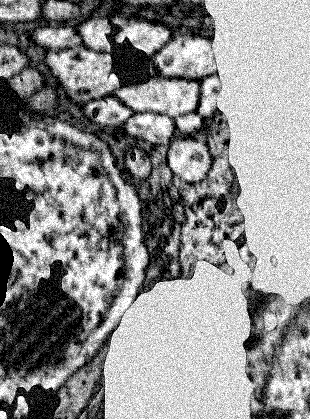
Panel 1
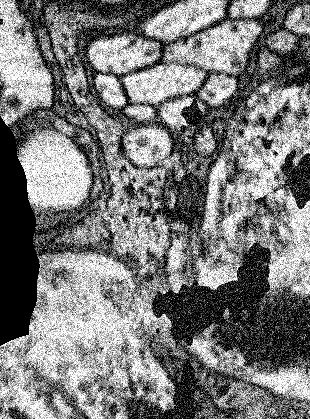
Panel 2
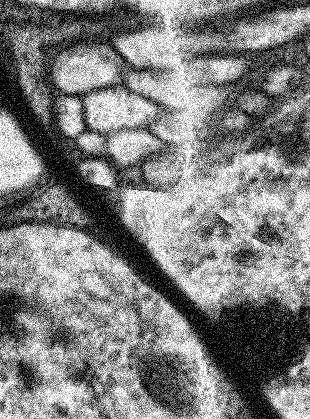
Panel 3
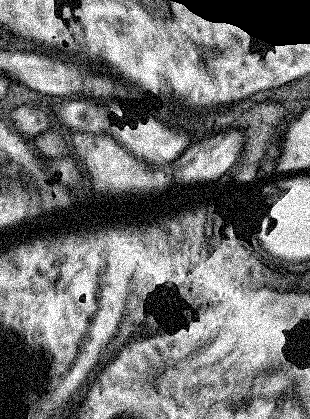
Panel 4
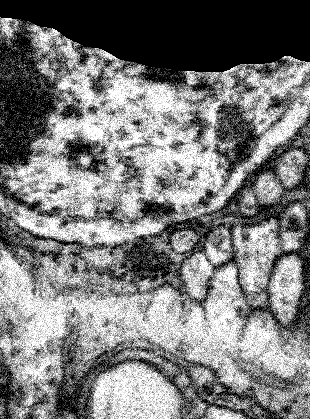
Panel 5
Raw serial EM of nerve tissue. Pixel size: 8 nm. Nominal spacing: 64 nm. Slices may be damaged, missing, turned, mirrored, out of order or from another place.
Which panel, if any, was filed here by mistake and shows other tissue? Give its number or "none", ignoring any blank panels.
none

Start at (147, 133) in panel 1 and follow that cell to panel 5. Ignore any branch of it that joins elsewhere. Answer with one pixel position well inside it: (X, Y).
(194, 274)

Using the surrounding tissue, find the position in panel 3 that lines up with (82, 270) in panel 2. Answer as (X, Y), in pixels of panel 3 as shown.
(36, 242)

